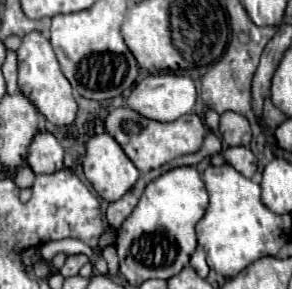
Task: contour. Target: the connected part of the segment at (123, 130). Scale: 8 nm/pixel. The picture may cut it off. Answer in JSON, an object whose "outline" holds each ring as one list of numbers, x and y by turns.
{"outline":[[121,106,121,108,115,108,113,112,109,112,109,116,105,120,105,130,121,144,125,154,131,158,131,162,141,172,149,172,153,168,159,168,177,156,197,152,201,148,203,136,205,136,205,126,197,114,185,114,173,122,163,124,163,122,149,120,149,118,133,112,127,106]]}

